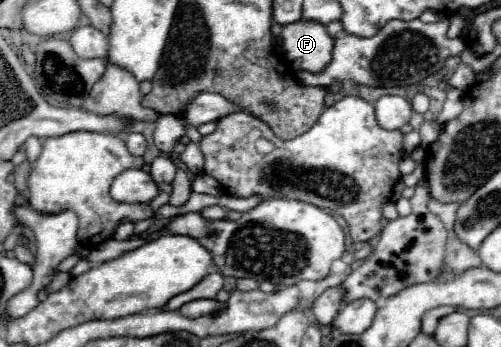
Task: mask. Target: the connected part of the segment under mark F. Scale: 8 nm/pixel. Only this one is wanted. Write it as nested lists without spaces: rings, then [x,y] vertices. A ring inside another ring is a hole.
[[[298,20],[282,28],[286,60],[294,70],[306,70],[318,74],[332,58],[334,38],[326,32],[326,26],[316,20]]]

